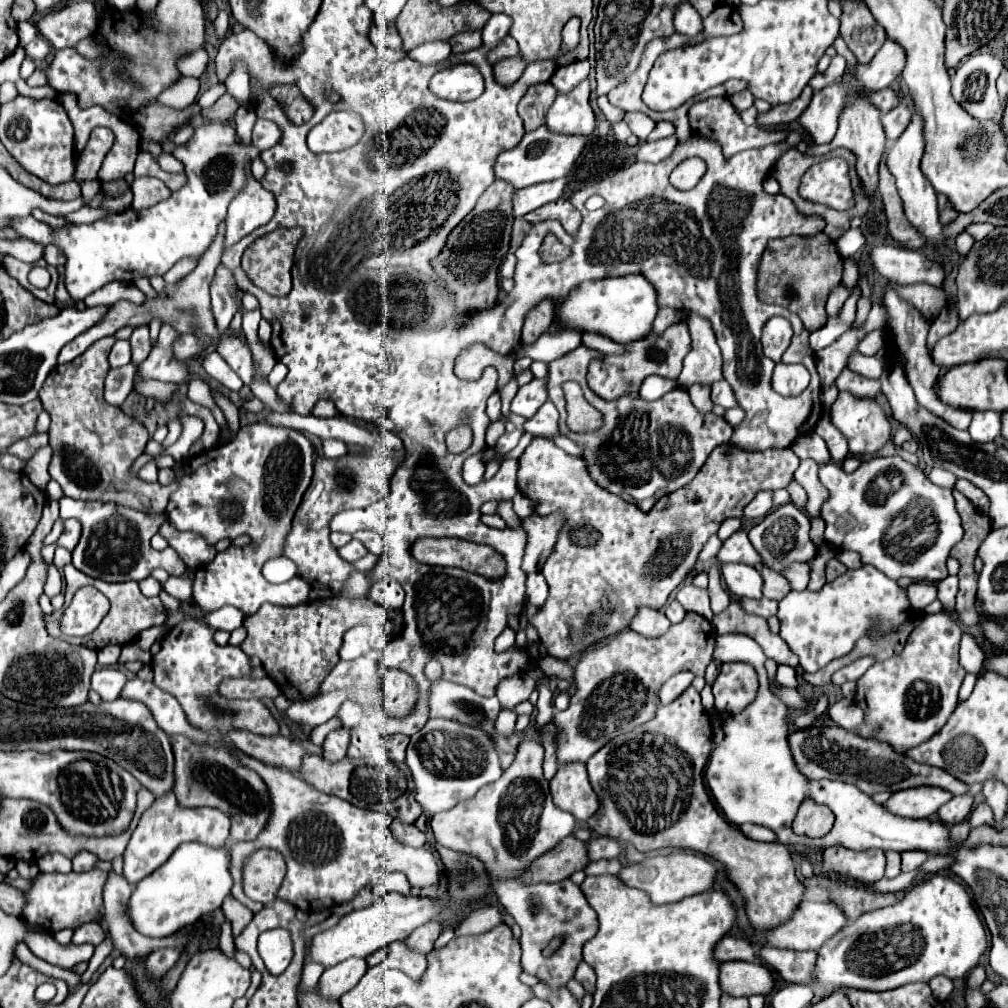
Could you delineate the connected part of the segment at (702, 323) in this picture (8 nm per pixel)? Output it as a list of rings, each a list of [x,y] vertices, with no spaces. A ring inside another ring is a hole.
[[[685,314],[685,324],[689,326],[693,350],[683,360],[683,372],[677,386],[689,388],[691,384],[713,384],[721,380],[721,350],[715,342],[715,332],[711,324],[699,314]]]

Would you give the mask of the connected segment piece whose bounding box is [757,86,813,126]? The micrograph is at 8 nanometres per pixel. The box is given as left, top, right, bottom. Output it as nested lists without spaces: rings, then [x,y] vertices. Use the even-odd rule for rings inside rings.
[[[805,86],[803,94],[801,94],[801,96],[799,96],[795,102],[789,102],[789,104],[785,104],[785,106],[773,106],[769,112],[759,114],[757,122],[759,122],[759,126],[777,126],[777,124],[789,124],[789,122],[797,120],[797,118],[799,118],[799,116],[805,112],[805,108],[809,106],[811,98],[813,98],[813,90],[811,90],[809,86]]]

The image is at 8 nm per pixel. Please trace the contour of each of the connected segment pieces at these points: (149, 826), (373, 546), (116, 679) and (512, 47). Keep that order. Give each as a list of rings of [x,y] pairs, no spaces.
[[[169,790],[169,794],[155,798],[153,806],[145,810],[137,828],[133,830],[129,846],[125,850],[123,876],[131,884],[137,884],[147,874],[163,866],[183,842],[201,842],[205,846],[225,846],[229,838],[229,826],[231,826],[231,820],[225,812],[217,808],[183,808],[177,804],[175,792]]]
[[[359,530],[359,532],[353,534],[353,538],[361,540],[361,544],[363,544],[369,552],[373,552],[373,554],[377,554],[377,556],[381,556],[381,554],[385,552],[383,538],[381,538],[377,532],[373,532],[373,530]]]
[[[107,666],[107,668],[101,668],[101,670],[95,670],[93,672],[93,678],[91,678],[91,688],[105,700],[115,700],[119,698],[119,692],[121,688],[125,686],[127,682],[127,676],[119,670],[119,668],[113,668],[113,666]]]
[[[501,40],[491,52],[489,52],[489,64],[497,64],[499,60],[507,58],[507,56],[521,56],[519,54],[519,48],[517,48],[517,42],[515,40]]]

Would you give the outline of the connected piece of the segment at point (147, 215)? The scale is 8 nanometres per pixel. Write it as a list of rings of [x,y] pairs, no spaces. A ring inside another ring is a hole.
[[[207,122],[199,128],[195,128],[193,138],[183,144],[177,146],[173,150],[173,156],[185,164],[185,174],[187,174],[187,184],[173,192],[171,198],[147,208],[147,210],[133,210],[127,208],[125,212],[119,214],[109,214],[101,220],[95,220],[91,224],[69,224],[63,228],[51,228],[49,224],[35,220],[33,216],[29,218],[17,218],[17,222],[13,222],[13,230],[29,240],[41,242],[41,244],[55,244],[59,246],[65,256],[67,256],[67,264],[65,264],[65,288],[71,296],[73,302],[81,302],[85,300],[87,294],[103,288],[109,282],[134,282],[135,279],[143,276],[143,278],[151,278],[157,274],[165,274],[177,260],[181,258],[201,258],[201,254],[209,248],[213,236],[217,234],[217,226],[219,222],[225,218],[227,214],[227,206],[233,200],[233,196],[245,186],[245,174],[243,174],[243,166],[249,164],[255,156],[259,156],[259,150],[255,146],[241,146],[235,134],[235,128],[231,124],[221,124],[221,122]]]

